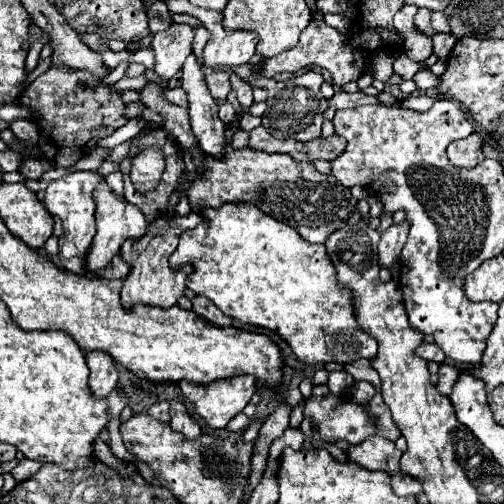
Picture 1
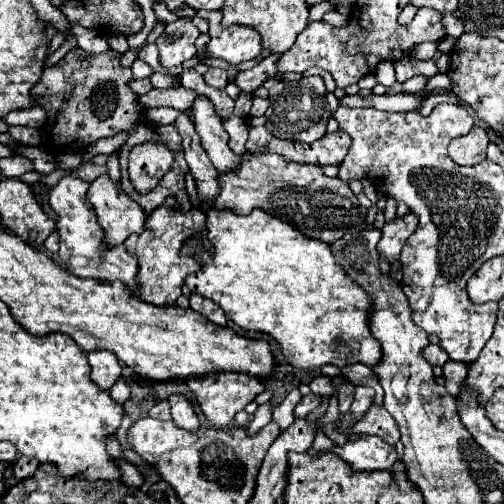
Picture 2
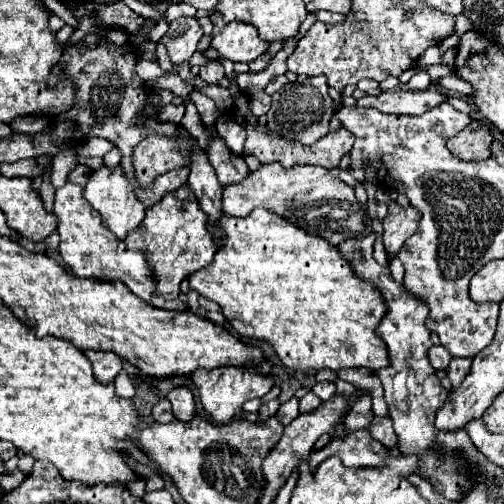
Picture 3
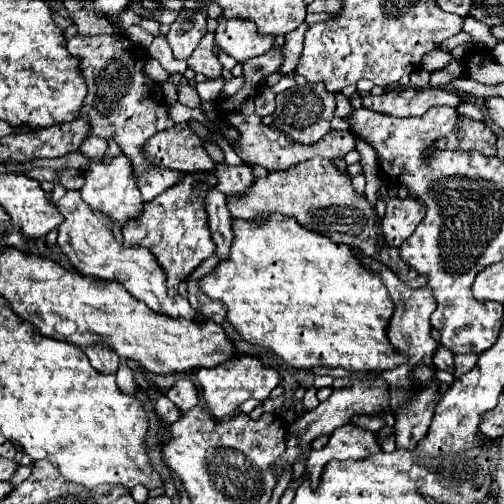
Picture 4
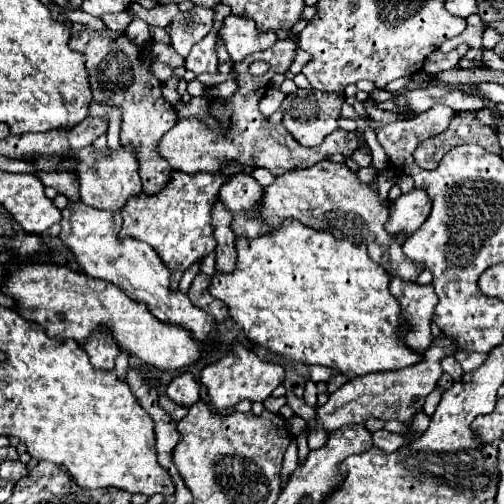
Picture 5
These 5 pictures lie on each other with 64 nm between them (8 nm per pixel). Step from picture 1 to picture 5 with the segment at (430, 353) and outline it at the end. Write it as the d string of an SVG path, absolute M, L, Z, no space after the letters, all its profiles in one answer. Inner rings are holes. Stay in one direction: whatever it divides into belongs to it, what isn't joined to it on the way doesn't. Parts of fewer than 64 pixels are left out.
M454 356L444 358L442 368L444 368L444 372L446 372L446 374L450 374L450 376L452 376L452 380L454 380L454 382L456 382L456 380L460 380L460 376L464 374L464 370L462 370L462 368L460 368L460 364L454 360Z

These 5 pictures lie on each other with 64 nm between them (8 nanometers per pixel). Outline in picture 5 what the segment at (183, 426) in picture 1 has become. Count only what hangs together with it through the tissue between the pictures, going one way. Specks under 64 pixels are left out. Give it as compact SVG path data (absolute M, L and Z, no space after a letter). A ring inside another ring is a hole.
M190 372L176 376L166 390L166 394L180 406L192 406L194 402L198 402L198 398L200 398L198 392L200 392L200 386Z

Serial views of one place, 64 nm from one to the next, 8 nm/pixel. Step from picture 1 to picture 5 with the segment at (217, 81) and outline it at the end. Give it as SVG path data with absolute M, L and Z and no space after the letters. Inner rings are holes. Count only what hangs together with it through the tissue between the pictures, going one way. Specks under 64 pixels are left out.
M210 32L204 36L188 54L186 58L186 70L192 70L196 74L218 72L218 58L216 58L216 32Z

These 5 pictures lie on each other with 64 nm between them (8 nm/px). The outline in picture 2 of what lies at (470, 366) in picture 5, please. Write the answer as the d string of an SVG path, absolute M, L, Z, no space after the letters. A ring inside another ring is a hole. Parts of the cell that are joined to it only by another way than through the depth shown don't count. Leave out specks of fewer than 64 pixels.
M448 360L444 366L444 380L446 380L446 390L452 394L452 396L458 396L460 392L460 386L468 374L468 364L464 362L456 362L456 360Z

